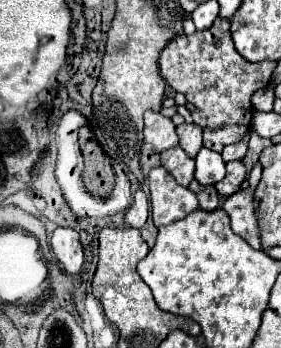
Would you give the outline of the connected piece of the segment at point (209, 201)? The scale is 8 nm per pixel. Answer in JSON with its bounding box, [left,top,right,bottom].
[189,180,219,210]

